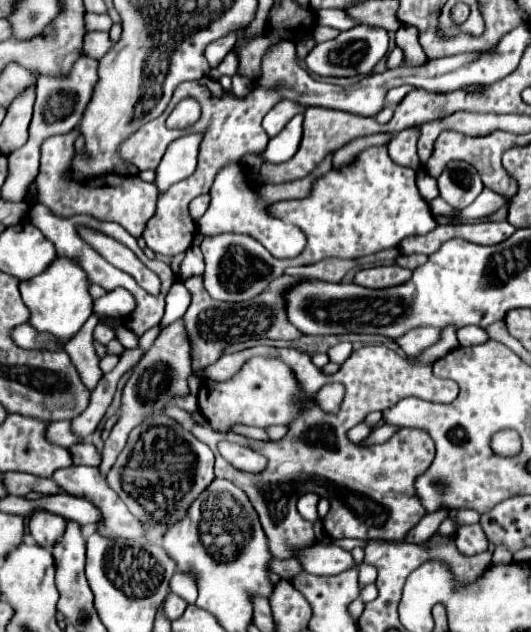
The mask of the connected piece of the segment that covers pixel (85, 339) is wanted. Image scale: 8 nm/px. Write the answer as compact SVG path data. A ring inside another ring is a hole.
M91 315L83 329L65 345L65 351L69 353L73 365L77 367L83 383L89 389L95 389L97 381L101 379L101 369L99 369L99 357L93 347L93 329L99 323L97 315Z

